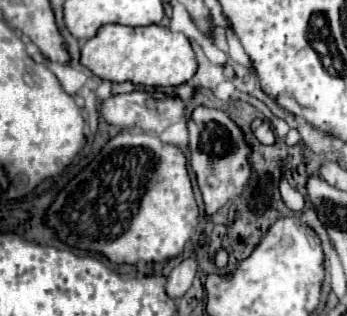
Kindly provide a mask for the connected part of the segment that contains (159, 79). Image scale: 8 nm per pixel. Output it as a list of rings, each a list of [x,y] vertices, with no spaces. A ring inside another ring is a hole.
[[[102,25],[98,33],[80,47],[80,63],[96,77],[122,83],[132,81],[144,87],[176,87],[190,81],[196,73],[196,57],[184,33],[174,33],[162,25],[126,27]]]

